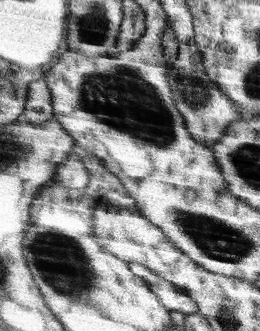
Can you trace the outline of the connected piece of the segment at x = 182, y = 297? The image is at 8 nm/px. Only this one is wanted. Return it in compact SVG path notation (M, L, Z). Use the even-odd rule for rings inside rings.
M130 263L131 269L142 277L151 286L155 293L159 294L162 302L175 311L180 311L186 315L200 313L197 301L189 295L184 288L161 277L156 271L141 263Z

